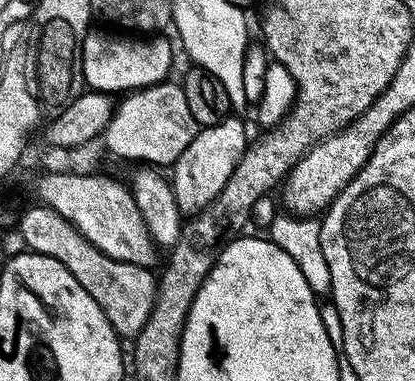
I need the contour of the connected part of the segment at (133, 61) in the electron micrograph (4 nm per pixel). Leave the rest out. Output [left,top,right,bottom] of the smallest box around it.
[83,31,173,94]

